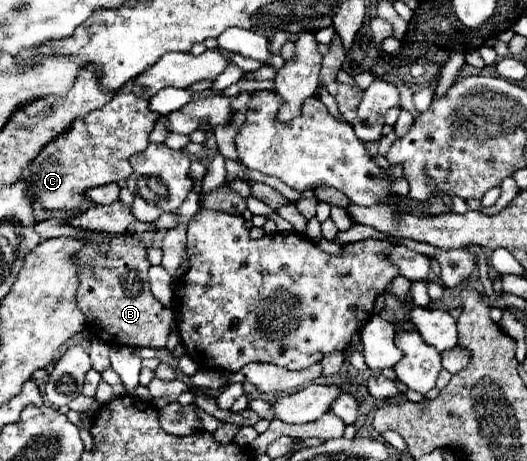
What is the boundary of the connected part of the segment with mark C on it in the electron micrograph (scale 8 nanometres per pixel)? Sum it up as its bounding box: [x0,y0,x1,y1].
[21,92,159,212]

